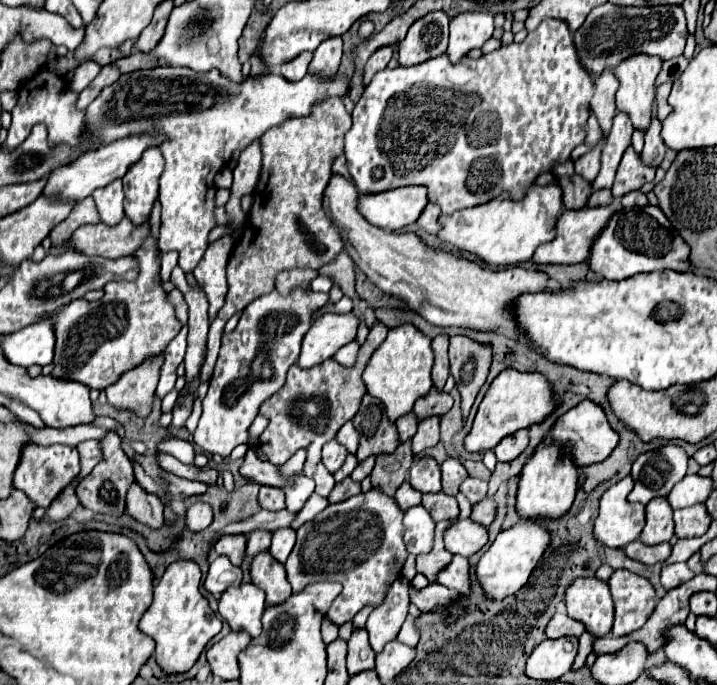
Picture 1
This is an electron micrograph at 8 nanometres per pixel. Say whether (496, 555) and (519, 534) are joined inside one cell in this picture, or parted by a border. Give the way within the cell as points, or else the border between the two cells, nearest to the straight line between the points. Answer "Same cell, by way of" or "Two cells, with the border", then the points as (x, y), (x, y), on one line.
Same cell, by way of (513, 551)

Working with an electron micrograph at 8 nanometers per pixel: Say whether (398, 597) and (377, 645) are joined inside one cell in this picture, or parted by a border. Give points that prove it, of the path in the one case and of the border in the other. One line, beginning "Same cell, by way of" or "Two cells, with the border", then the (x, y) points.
Same cell, by way of (379, 620)

